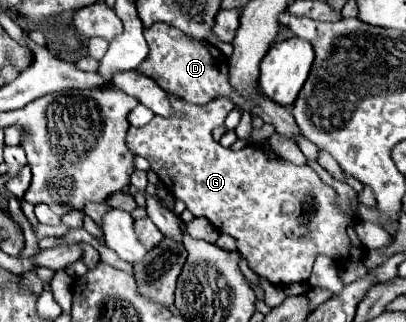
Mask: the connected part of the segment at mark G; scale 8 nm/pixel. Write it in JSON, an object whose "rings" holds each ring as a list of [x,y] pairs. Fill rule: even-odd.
{"rings":[[[167,92],[167,96],[169,96],[169,102],[171,102],[171,106],[173,106],[173,114],[171,114],[169,118],[153,116],[153,120],[151,120],[149,124],[145,124],[145,126],[141,126],[141,128],[129,128],[127,138],[125,138],[125,140],[127,140],[127,148],[129,148],[135,156],[143,156],[143,158],[149,162],[151,170],[155,170],[155,172],[159,174],[163,186],[165,186],[177,200],[183,200],[185,206],[189,208],[189,212],[191,212],[193,216],[203,216],[203,218],[207,218],[221,234],[233,236],[235,242],[237,242],[239,254],[247,260],[249,268],[251,268],[255,274],[259,274],[261,278],[265,278],[265,280],[271,282],[271,284],[285,286],[285,284],[293,284],[293,282],[307,282],[309,276],[311,276],[311,268],[313,268],[313,262],[315,262],[317,254],[327,254],[329,258],[337,258],[337,260],[341,260],[341,262],[351,262],[351,260],[361,260],[361,258],[363,258],[363,246],[361,246],[361,242],[359,242],[359,238],[357,238],[357,234],[355,234],[355,226],[357,226],[355,216],[347,216],[347,214],[341,214],[341,212],[339,212],[339,208],[337,208],[337,204],[335,204],[335,190],[331,190],[331,186],[323,184],[321,178],[317,176],[317,172],[313,172],[311,166],[295,166],[295,164],[291,164],[291,162],[277,160],[273,154],[265,152],[261,146],[249,146],[249,148],[243,148],[243,150],[239,150],[239,152],[233,152],[233,150],[223,148],[219,142],[213,140],[213,129],[216,125],[222,125],[228,113],[235,107],[235,104],[231,102],[231,98],[213,98],[211,102],[199,106],[199,104],[191,104],[191,102],[187,102],[187,100],[181,100],[179,96],[169,94],[169,92]]]}

